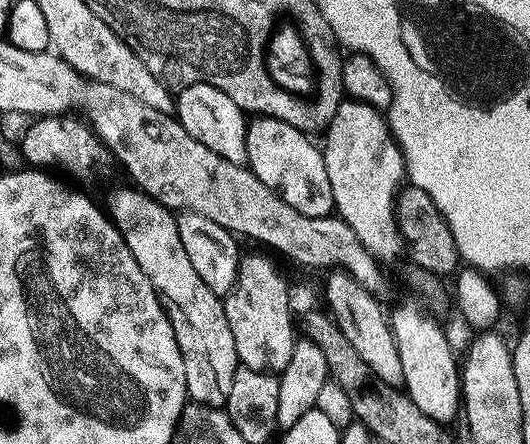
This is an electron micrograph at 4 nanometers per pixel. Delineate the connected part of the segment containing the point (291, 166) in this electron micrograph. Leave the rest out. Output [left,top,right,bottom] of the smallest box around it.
[248,118,336,219]

